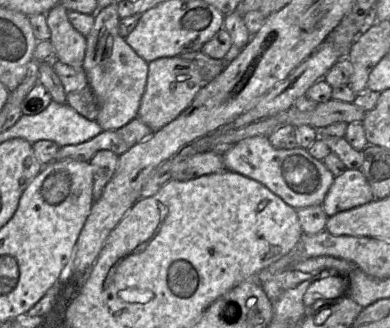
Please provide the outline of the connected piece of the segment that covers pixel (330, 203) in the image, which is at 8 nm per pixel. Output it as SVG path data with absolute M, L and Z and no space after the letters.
M346 169L341 175L335 176L333 183L322 202L322 207L327 216L330 217L372 200L374 200L374 196L371 187L361 170Z

